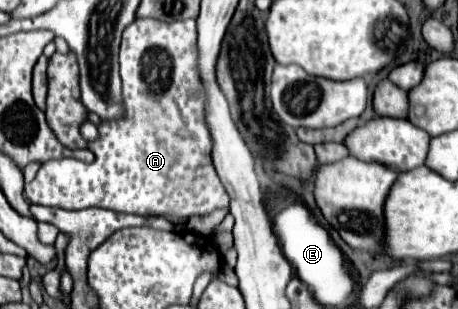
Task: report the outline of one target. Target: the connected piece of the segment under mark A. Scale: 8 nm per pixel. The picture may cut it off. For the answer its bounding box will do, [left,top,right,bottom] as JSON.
[25,19,229,219]

